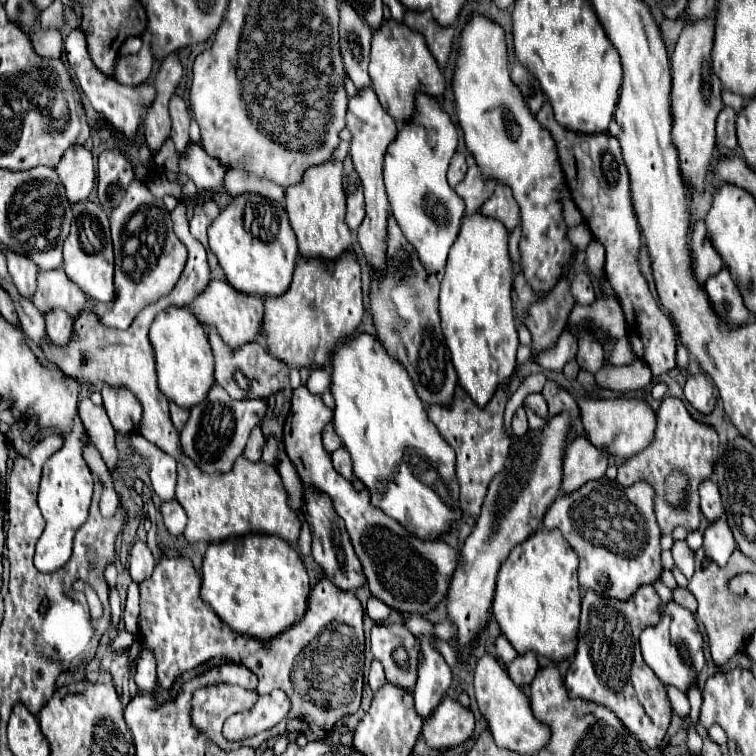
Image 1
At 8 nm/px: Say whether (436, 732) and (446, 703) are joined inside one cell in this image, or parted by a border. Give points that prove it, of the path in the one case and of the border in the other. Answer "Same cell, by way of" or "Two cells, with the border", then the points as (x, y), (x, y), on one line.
Same cell, by way of (440, 718)

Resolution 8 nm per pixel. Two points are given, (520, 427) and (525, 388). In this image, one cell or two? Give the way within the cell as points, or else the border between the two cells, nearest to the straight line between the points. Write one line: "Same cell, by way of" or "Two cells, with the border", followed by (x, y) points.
Two cells, with the border (516, 438), (511, 424), (513, 423), (513, 416), (517, 412), (517, 408), (522, 407)

